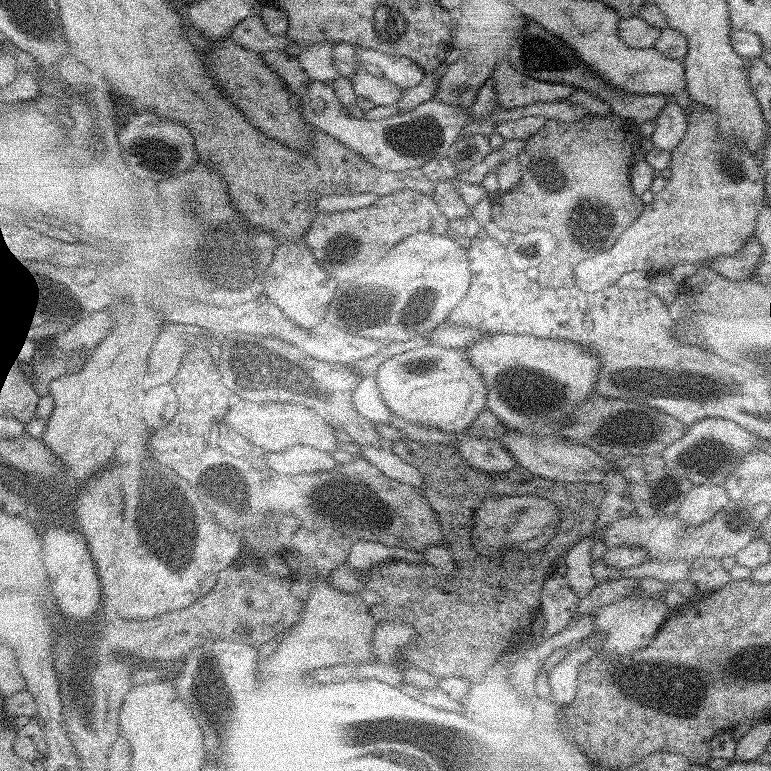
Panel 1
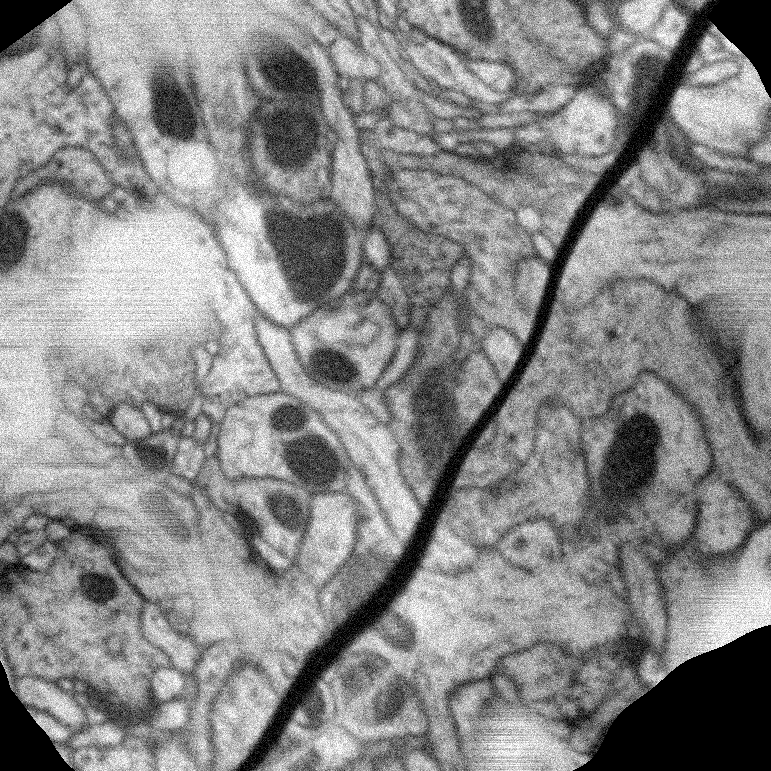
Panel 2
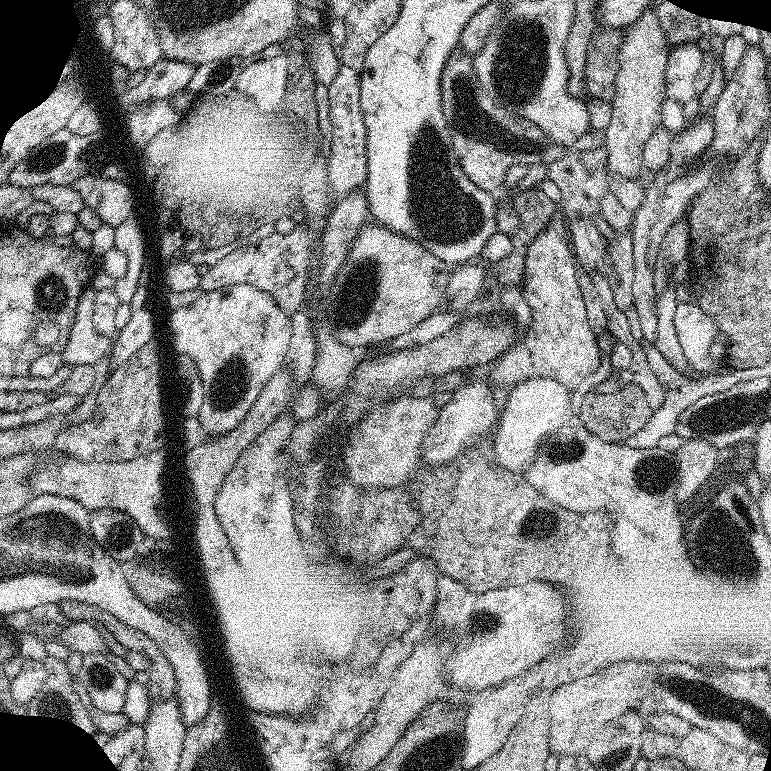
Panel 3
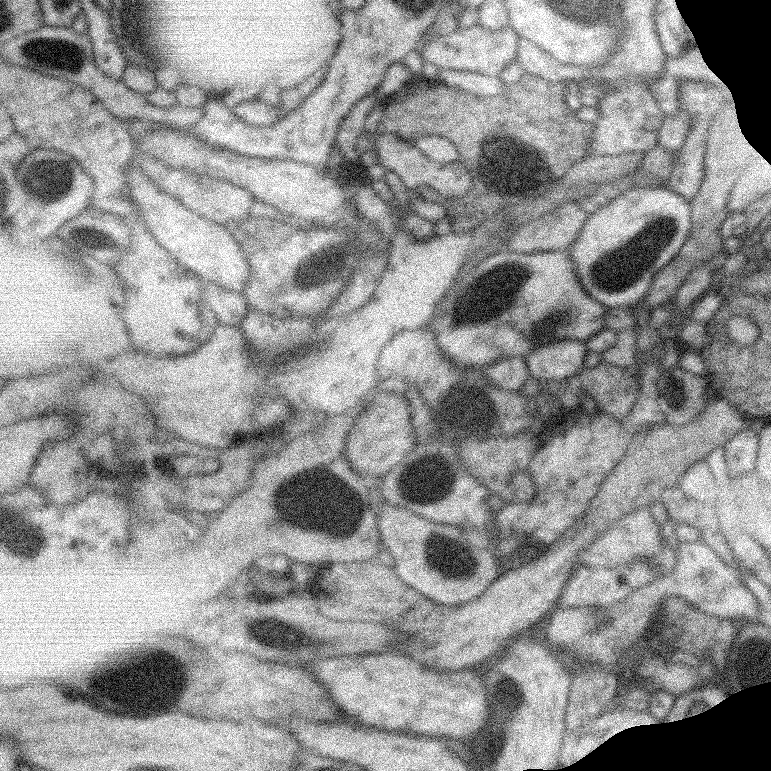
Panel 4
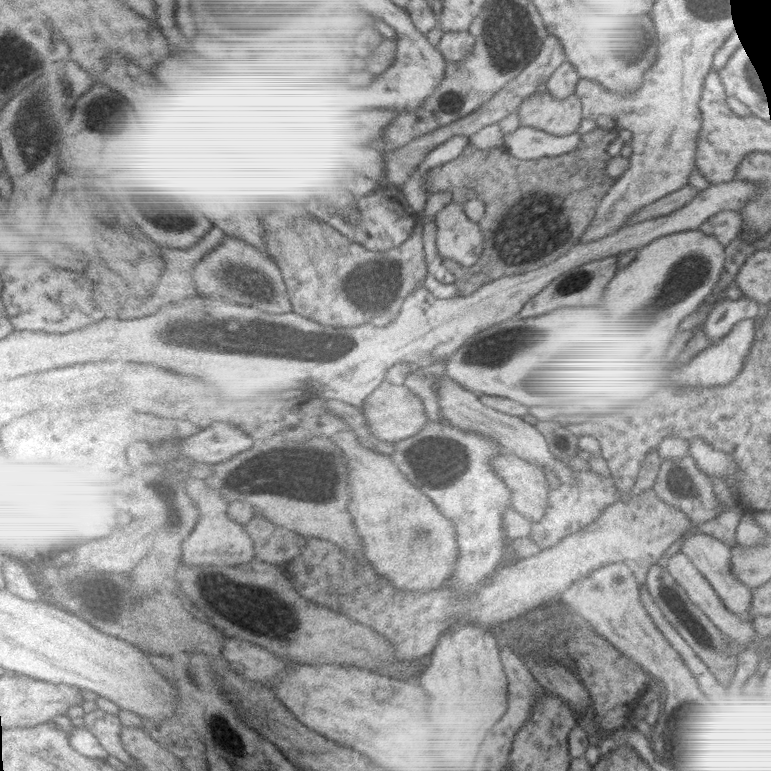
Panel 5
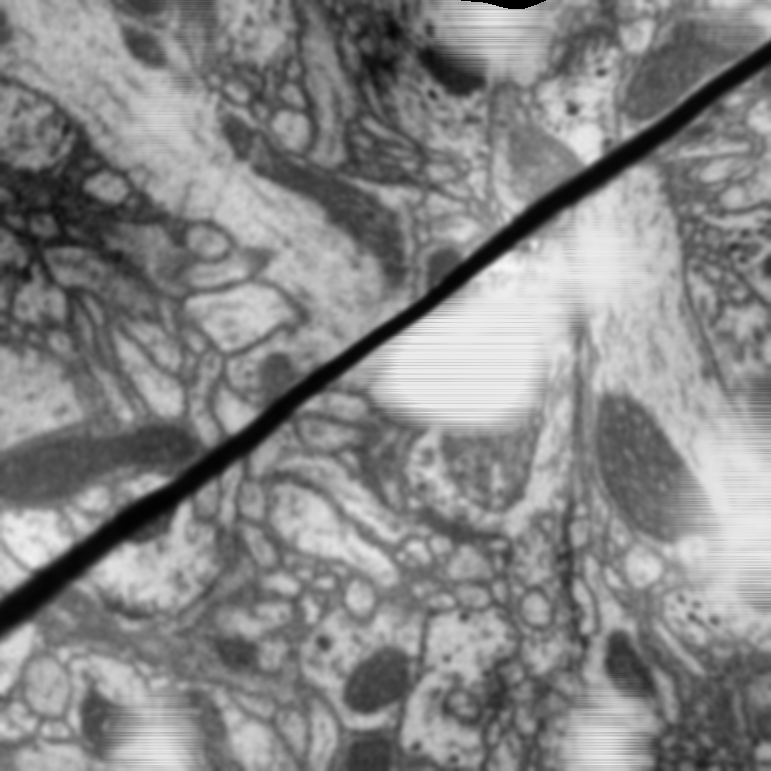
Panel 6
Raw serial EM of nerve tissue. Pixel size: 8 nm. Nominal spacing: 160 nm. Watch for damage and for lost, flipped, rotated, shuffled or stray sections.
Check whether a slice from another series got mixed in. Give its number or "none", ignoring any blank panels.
6

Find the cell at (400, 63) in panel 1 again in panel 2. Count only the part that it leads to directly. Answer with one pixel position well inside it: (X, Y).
(179, 648)

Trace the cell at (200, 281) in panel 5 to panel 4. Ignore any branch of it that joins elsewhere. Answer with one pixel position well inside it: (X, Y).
(231, 307)

